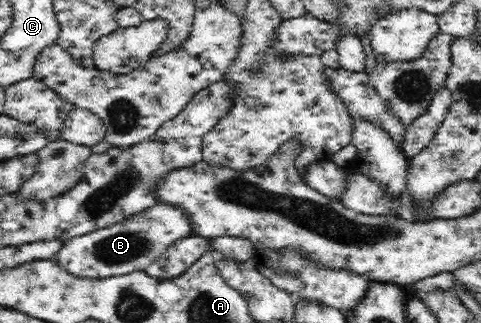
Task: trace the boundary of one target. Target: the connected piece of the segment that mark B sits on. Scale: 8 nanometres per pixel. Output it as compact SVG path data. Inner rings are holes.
M160 199L154 206L131 214L122 222L111 223L66 239L56 257L66 270L86 278L106 278L110 275L145 271L163 250L194 232L193 219L184 206Z

